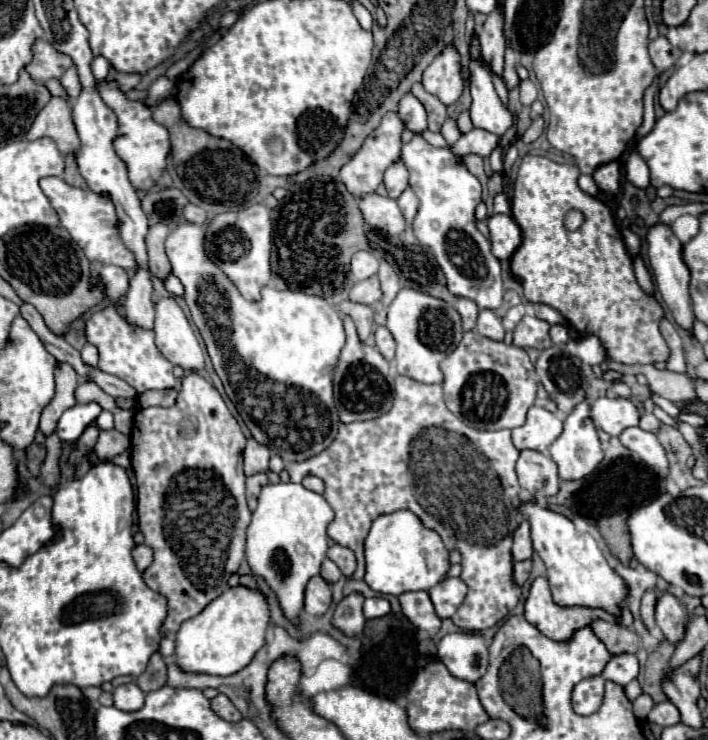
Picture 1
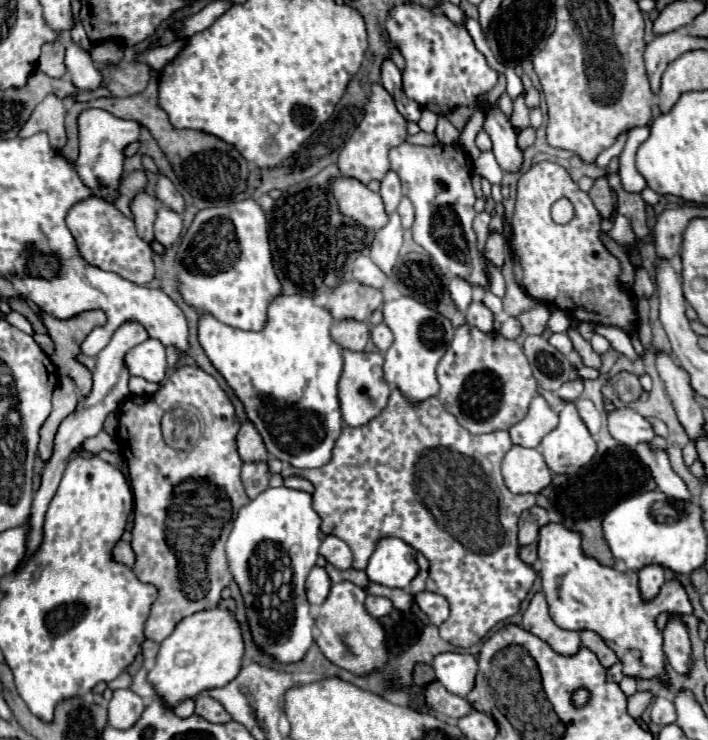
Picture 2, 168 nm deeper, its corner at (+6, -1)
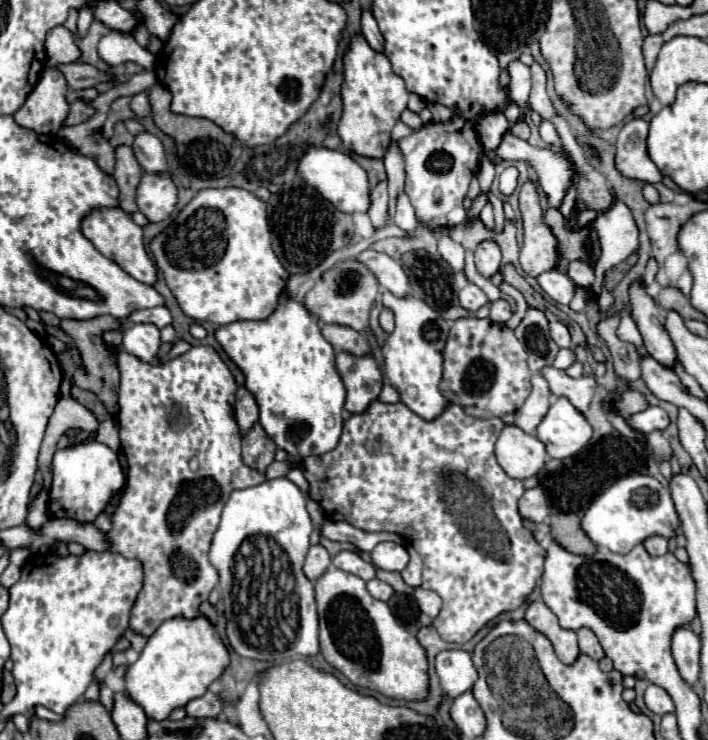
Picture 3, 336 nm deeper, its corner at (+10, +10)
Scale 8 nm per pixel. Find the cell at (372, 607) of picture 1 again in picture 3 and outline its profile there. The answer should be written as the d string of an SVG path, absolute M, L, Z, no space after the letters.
M370 580L368 584L368 592L376 598L376 600L382 600L382 602L388 602L388 598L394 594L394 590L392 590L392 586L388 586L386 582L382 582L382 580Z

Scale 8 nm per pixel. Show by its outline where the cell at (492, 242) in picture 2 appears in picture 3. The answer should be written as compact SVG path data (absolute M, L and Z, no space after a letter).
M484 240L484 242L478 244L476 268L482 276L490 278L492 274L496 274L500 270L500 260L502 260L502 252L500 252L500 246L494 240Z

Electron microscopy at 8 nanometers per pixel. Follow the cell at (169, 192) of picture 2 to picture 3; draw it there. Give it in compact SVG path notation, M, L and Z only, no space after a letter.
M148 132L136 136L132 150L134 150L136 160L138 160L138 164L142 166L144 172L148 172L148 174L164 174L164 172L168 172L162 142L156 136L152 136Z

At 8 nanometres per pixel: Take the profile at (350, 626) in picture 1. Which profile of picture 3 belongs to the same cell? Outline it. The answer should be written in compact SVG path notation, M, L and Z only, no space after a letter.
M334 568L314 582L314 592L320 616L320 652L336 670L352 684L378 690L390 698L424 698L428 688L424 648L394 618L386 602L374 600L368 594L364 580Z

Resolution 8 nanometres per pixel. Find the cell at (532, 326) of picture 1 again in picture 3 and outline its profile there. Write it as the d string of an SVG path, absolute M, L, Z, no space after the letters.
M496 300L496 302L492 302L490 318L492 318L494 322L504 324L504 322L508 322L510 316L512 316L512 310L510 310L510 304L508 304L506 300Z

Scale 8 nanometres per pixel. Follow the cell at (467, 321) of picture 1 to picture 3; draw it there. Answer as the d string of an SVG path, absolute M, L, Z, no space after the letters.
M440 236L438 250L454 272L464 272L464 248L450 236Z

